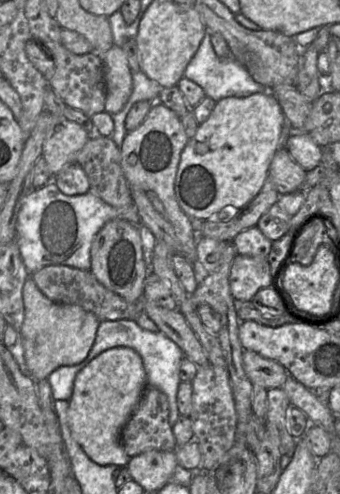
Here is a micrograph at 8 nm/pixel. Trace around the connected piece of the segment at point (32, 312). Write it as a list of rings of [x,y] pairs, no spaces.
[[[31,276],[24,283],[24,321],[20,337],[30,376],[39,381],[61,366],[73,366],[83,362],[92,348],[100,320],[79,305],[60,304],[48,299],[37,287]]]

